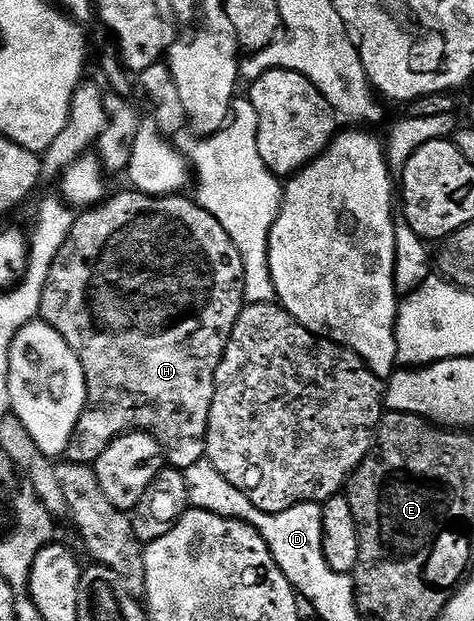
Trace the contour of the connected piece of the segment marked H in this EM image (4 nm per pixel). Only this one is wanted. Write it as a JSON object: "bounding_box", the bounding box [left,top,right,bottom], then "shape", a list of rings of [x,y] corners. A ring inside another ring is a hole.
{"bounding_box":[39,190,244,470],"shape":[[[127,190],[117,196],[109,195],[103,202],[81,211],[73,219],[72,229],[62,242],[62,250],[58,250],[58,258],[54,258],[54,266],[50,266],[50,278],[46,278],[46,290],[42,290],[42,306],[39,319],[54,326],[62,338],[78,354],[78,362],[82,362],[82,370],[88,387],[88,403],[84,413],[78,418],[78,426],[68,443],[66,459],[75,464],[95,465],[98,458],[117,438],[127,432],[147,432],[159,442],[164,449],[167,463],[181,470],[194,466],[194,462],[205,459],[206,441],[208,439],[208,423],[210,422],[210,406],[214,402],[216,375],[222,362],[222,354],[228,345],[230,334],[234,330],[234,322],[238,322],[238,314],[244,307],[244,267],[242,254],[238,254],[238,246],[222,230],[222,222],[214,218],[187,195],[151,196],[150,194]]]}

